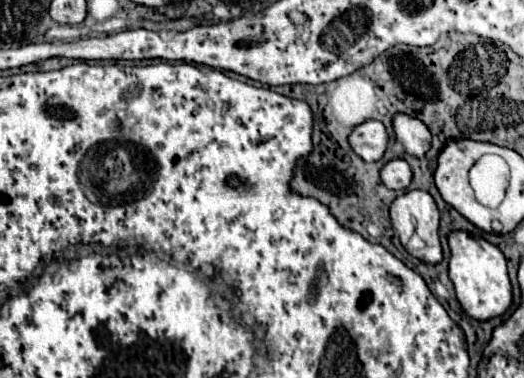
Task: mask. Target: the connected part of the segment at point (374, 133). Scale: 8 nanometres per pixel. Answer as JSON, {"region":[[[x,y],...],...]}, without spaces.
{"region":[[[367,121],[351,133],[351,147],[363,161],[379,161],[387,149],[387,129],[381,121]]]}

